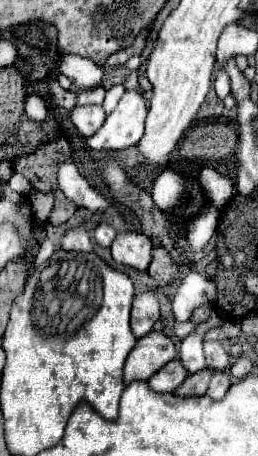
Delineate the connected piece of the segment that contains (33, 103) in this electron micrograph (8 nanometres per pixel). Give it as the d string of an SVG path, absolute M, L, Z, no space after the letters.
M30 95L30 97L26 99L26 115L28 115L28 119L32 119L32 121L36 121L36 123L42 123L44 117L46 117L44 111L46 111L46 105L44 105L44 101L42 101L40 97Z

